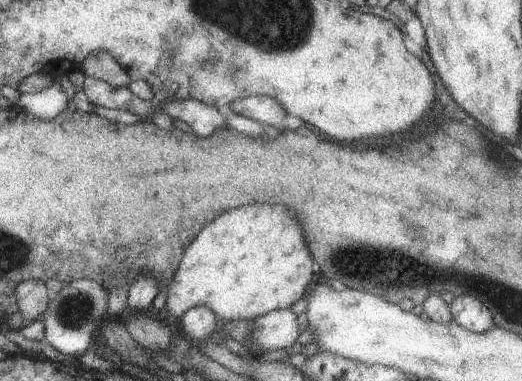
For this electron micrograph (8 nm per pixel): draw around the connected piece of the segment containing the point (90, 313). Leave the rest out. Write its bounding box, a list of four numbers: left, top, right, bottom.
[44,280,107,358]

